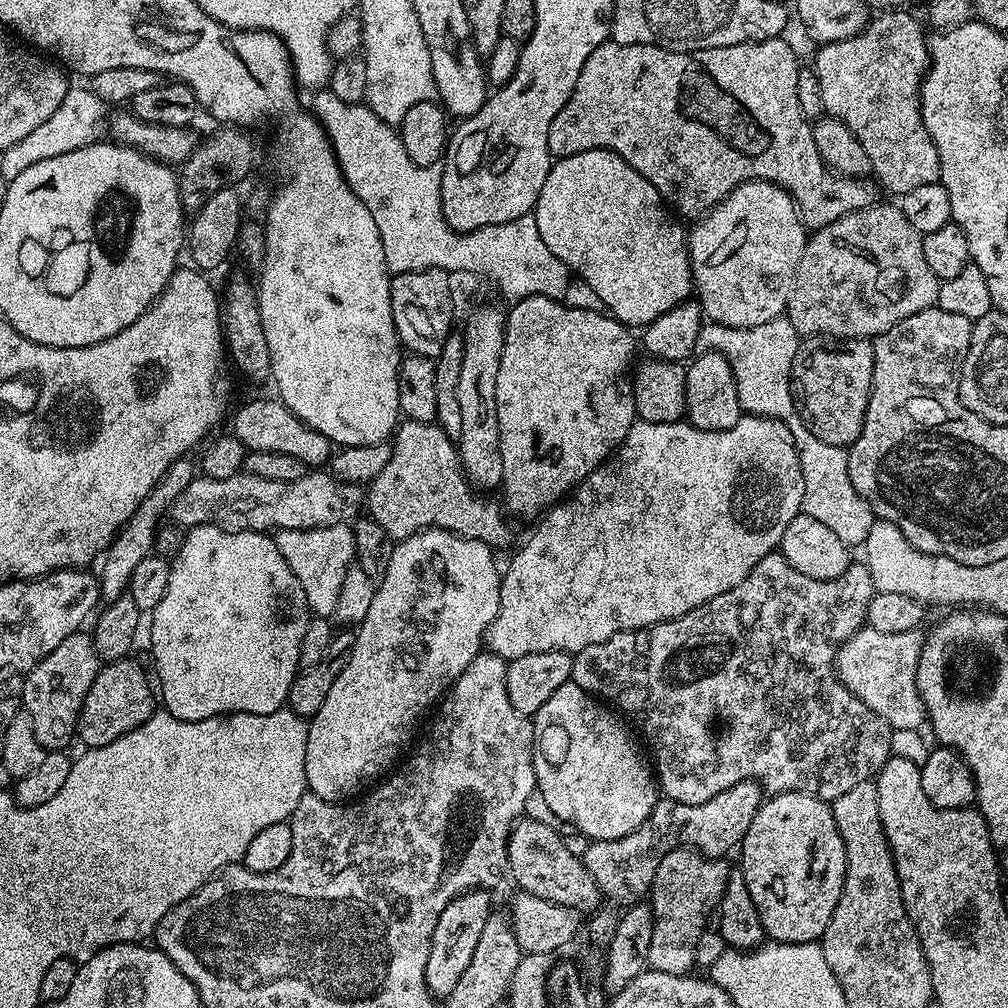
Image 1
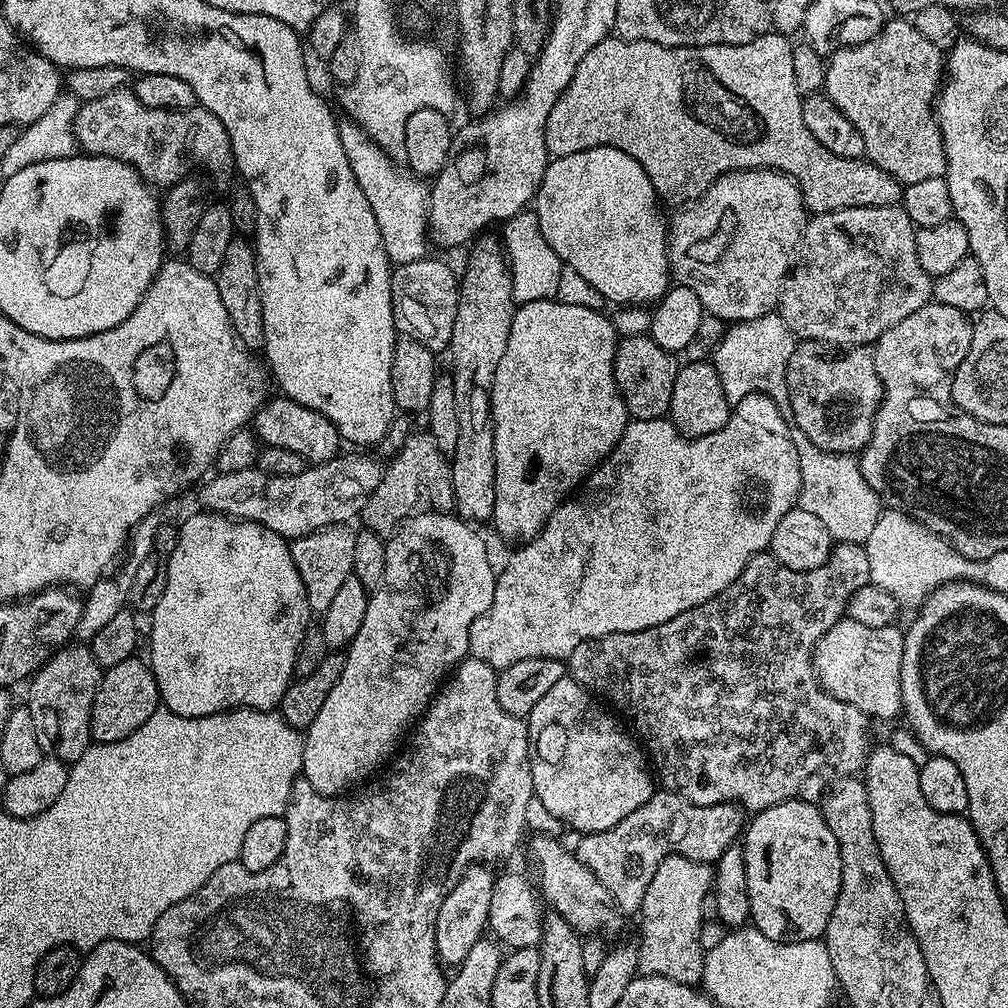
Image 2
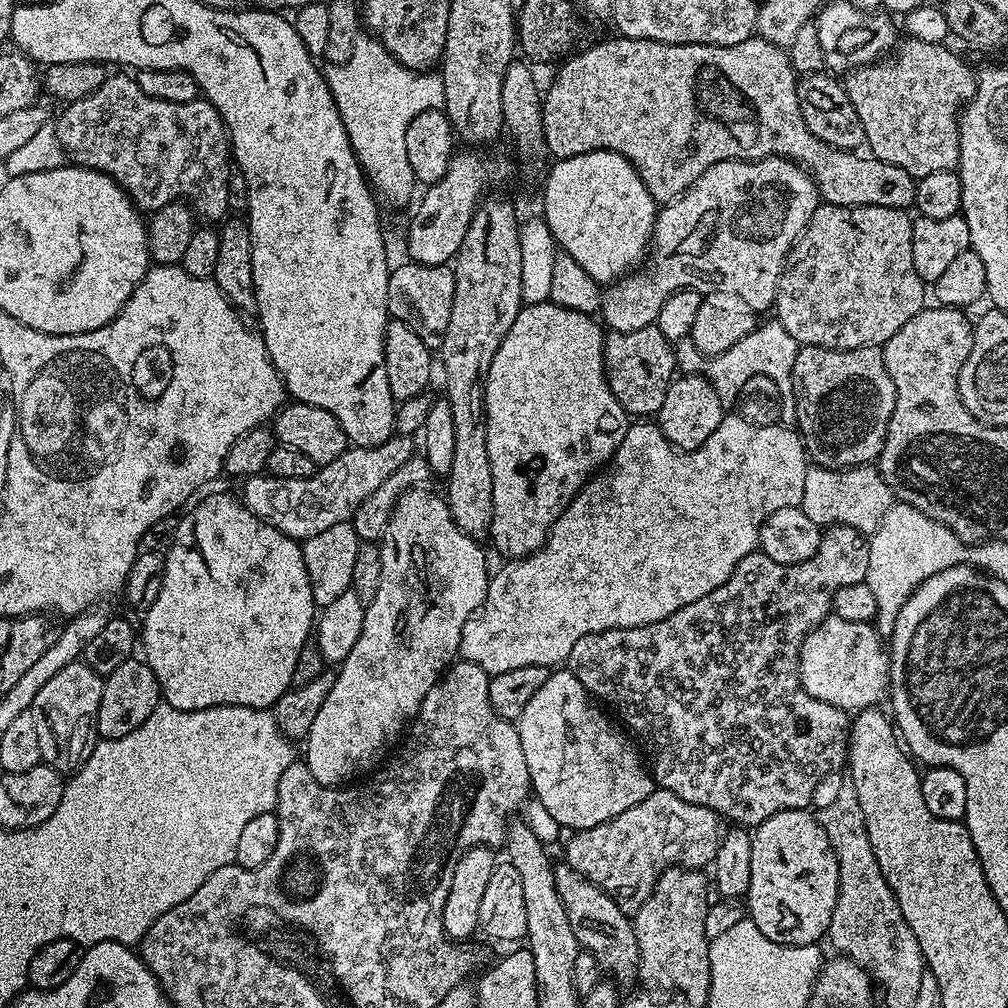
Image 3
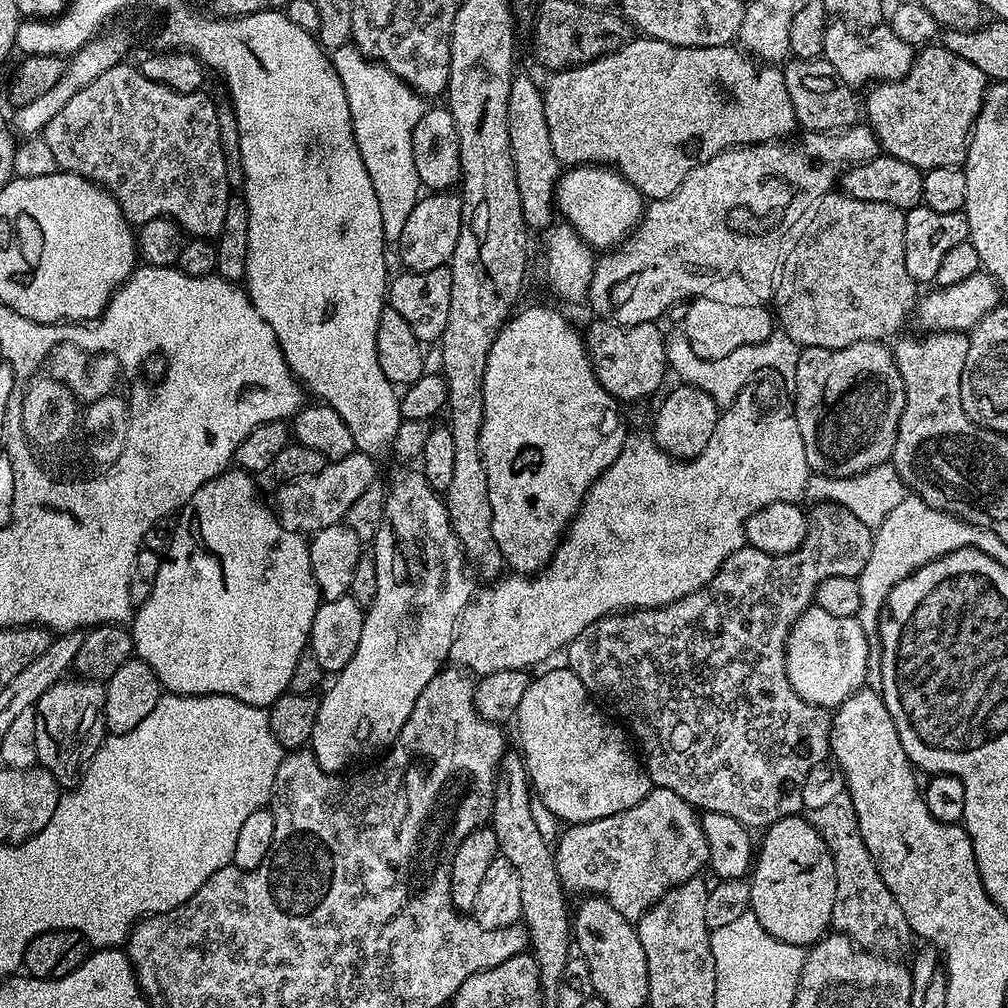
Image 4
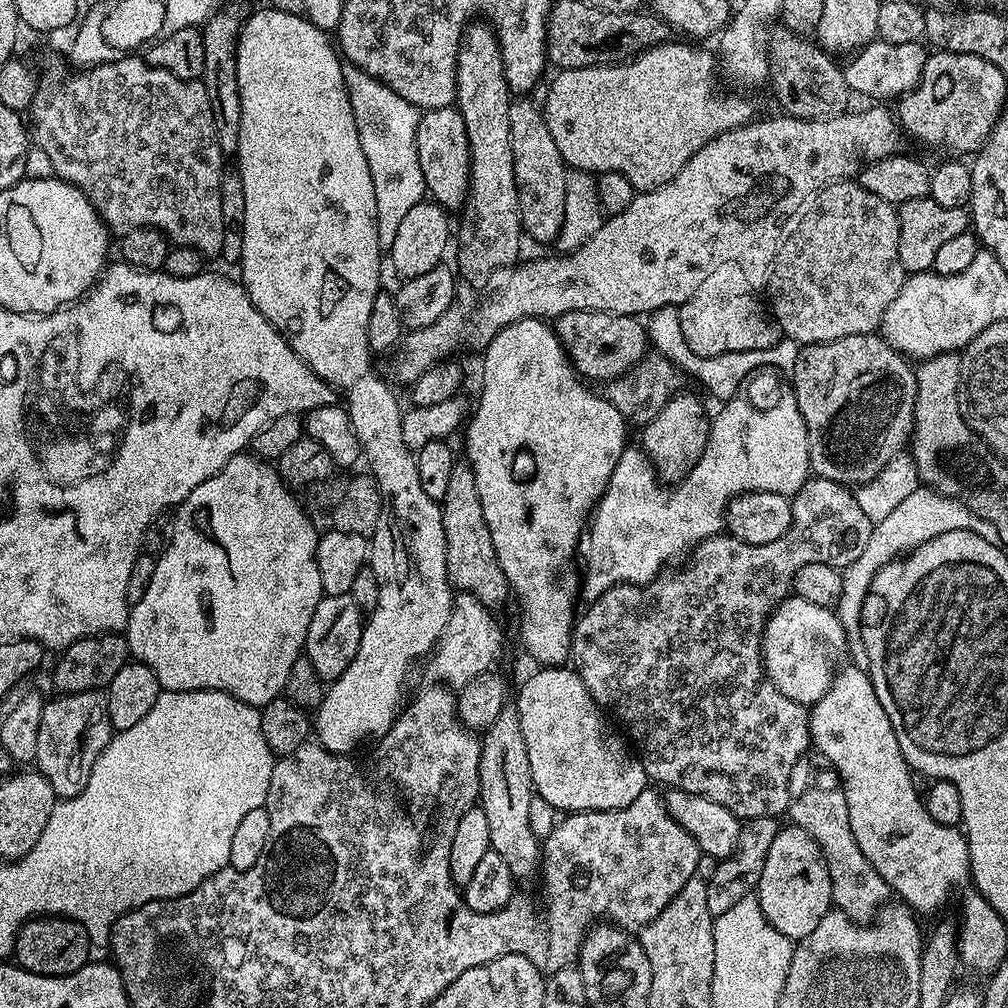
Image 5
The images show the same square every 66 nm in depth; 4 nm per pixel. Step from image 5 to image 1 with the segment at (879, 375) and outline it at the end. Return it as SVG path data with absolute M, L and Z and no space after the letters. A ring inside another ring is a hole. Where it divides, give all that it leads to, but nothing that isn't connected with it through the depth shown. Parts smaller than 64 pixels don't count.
M830 336L805 339L794 354L792 387L800 417L804 419L810 434L814 434L814 438L822 438L822 442L830 442L830 446L848 448L858 438L858 434L862 434L866 418L866 406L872 389L872 340L841 340Z

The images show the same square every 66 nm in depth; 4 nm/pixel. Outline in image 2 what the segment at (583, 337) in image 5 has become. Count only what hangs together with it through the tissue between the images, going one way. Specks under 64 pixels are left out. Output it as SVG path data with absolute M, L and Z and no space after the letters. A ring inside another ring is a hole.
M651 335L625 336L617 343L614 358L614 378L618 390L628 407L633 420L658 420L668 416L671 395L674 394L674 380L680 364L669 349L658 346Z

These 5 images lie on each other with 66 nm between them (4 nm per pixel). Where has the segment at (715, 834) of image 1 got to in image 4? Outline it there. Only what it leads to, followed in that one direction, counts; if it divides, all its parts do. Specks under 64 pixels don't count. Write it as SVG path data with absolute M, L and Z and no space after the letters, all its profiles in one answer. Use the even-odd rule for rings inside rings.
M649 787L644 800L638 806L630 806L618 814L600 816L594 822L573 824L563 829L554 848L558 878L565 889L580 894L603 896L622 914L633 922L639 921L672 888L677 888L692 876L699 876L708 864L708 843L700 825L697 809L687 804L674 790Z

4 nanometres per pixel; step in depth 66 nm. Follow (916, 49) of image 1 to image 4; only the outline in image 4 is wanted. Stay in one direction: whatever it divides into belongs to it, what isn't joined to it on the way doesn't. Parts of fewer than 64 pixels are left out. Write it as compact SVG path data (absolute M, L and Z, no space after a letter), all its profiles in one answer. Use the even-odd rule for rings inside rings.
M924 46L917 51L916 61L903 78L871 85L867 89L868 97L865 100L863 97L862 108L866 113L868 127L872 129L881 149L887 155L902 158L902 162L910 162L910 166L921 170L938 166L958 168L968 156L968 142L972 128L976 124L989 87L989 77L985 76L982 70L978 70L974 62L966 62L966 58L958 58L942 46Z

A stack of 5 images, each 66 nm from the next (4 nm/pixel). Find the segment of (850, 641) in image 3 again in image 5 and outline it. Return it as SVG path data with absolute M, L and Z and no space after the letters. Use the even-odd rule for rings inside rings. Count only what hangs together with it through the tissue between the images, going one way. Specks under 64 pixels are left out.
M795 594L789 595L781 604L776 605L772 615L764 621L762 633L762 659L767 679L771 680L786 698L805 706L811 706L821 700L826 690L832 685L834 673L837 671L836 659L840 651L847 646L849 633L845 632L842 622L832 608L823 608L814 602L806 602L806 598Z

